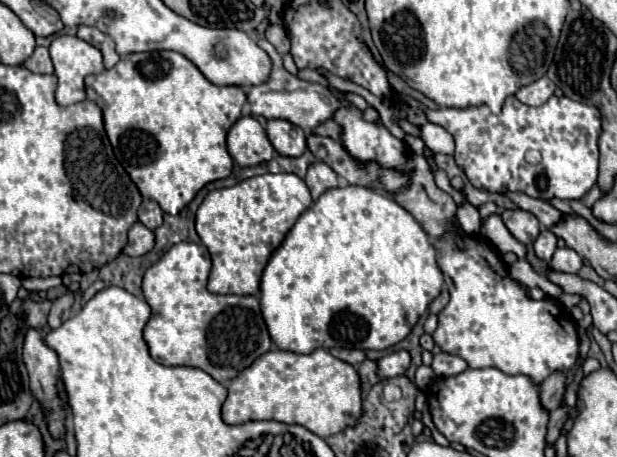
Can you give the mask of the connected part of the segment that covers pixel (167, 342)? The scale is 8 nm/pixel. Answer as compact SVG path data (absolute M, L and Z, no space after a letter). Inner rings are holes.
M178 243L172 245L160 261L146 269L142 279L142 293L152 309L152 315L144 327L144 341L150 357L162 365L188 365L198 367L212 375L218 383L228 383L236 373L244 371L256 357L264 355L272 341L264 319L260 315L260 303L252 295L216 295L206 289L210 271L210 253L200 243Z

